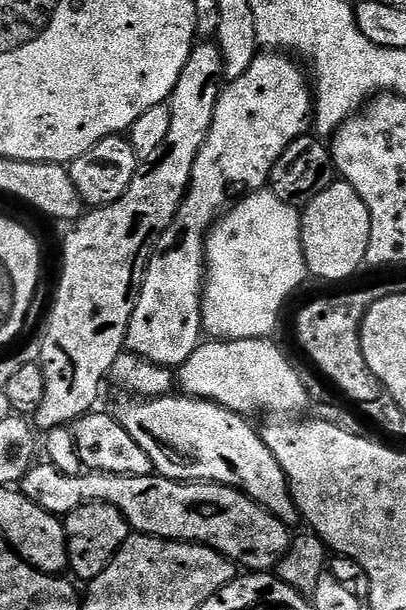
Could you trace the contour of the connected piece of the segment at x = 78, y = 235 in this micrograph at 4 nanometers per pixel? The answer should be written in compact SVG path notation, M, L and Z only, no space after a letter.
M199 42L177 78L177 86L171 91L169 134L165 142L155 151L150 162L144 163L135 173L129 190L117 198L117 202L100 208L91 208L79 217L75 228L63 244L63 273L59 276L59 289L51 304L51 317L43 332L43 345L39 348L37 362L45 374L45 398L35 411L33 424L36 429L50 430L70 425L87 415L99 400L99 387L108 379L113 362L125 351L127 343L127 323L133 318L135 300L139 297L141 277L151 258L151 250L159 235L170 226L179 215L179 207L187 194L187 187L193 174L193 162L207 140L207 131L213 122L215 107L219 101L223 75L223 59L214 42Z

